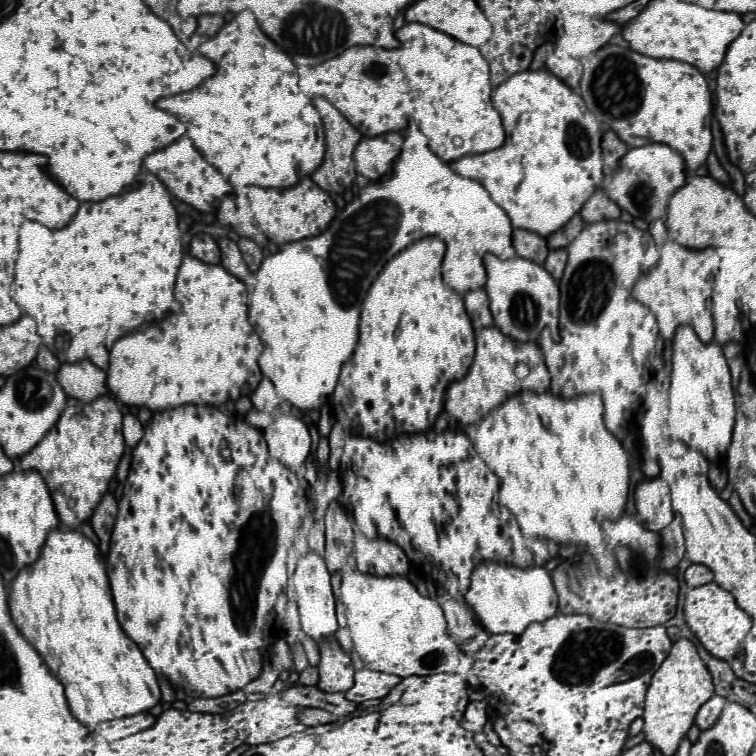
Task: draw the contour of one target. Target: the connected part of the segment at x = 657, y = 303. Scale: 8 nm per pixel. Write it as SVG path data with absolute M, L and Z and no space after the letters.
M666 241L660 249L660 261L656 269L640 277L632 289L632 297L646 305L658 319L660 335L664 339L672 339L678 325L690 325L700 341L710 343L714 337L714 321L710 311L710 295L712 295L712 275L716 275L720 265L720 257L716 249L708 247L704 251L692 251L674 241Z

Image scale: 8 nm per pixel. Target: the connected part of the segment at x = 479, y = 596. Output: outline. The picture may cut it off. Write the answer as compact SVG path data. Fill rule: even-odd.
M482 561L470 581L470 589L464 595L468 605L474 609L480 625L488 633L514 633L520 635L534 621L546 621L558 613L558 599L550 579L550 573L544 567L518 569L508 563Z

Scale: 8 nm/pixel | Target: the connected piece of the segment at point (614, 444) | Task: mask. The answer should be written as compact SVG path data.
M522 391L496 407L478 425L474 447L486 465L500 479L500 503L510 509L526 537L552 539L558 545L600 545L604 543L604 521L622 517L628 489L630 467L628 455L618 439L604 425L604 403L600 393L578 395L572 399L554 397L552 393Z

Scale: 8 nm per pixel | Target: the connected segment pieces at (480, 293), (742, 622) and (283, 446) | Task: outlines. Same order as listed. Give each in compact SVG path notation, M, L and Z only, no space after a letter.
M476 289L476 291L468 291L464 295L464 305L466 311L472 319L474 329L484 329L484 327L492 327L492 313L488 309L488 295L484 293L484 289Z
M708 583L696 589L690 589L686 593L686 603L684 603L684 615L690 631L698 637L698 641L704 645L704 649L722 661L732 661L736 659L736 653L740 653L740 643L748 635L752 627L752 619L736 605L732 593L724 591L716 583Z
M280 415L274 419L264 429L264 439L272 457L294 471L304 465L310 455L310 431L306 423L294 415Z

